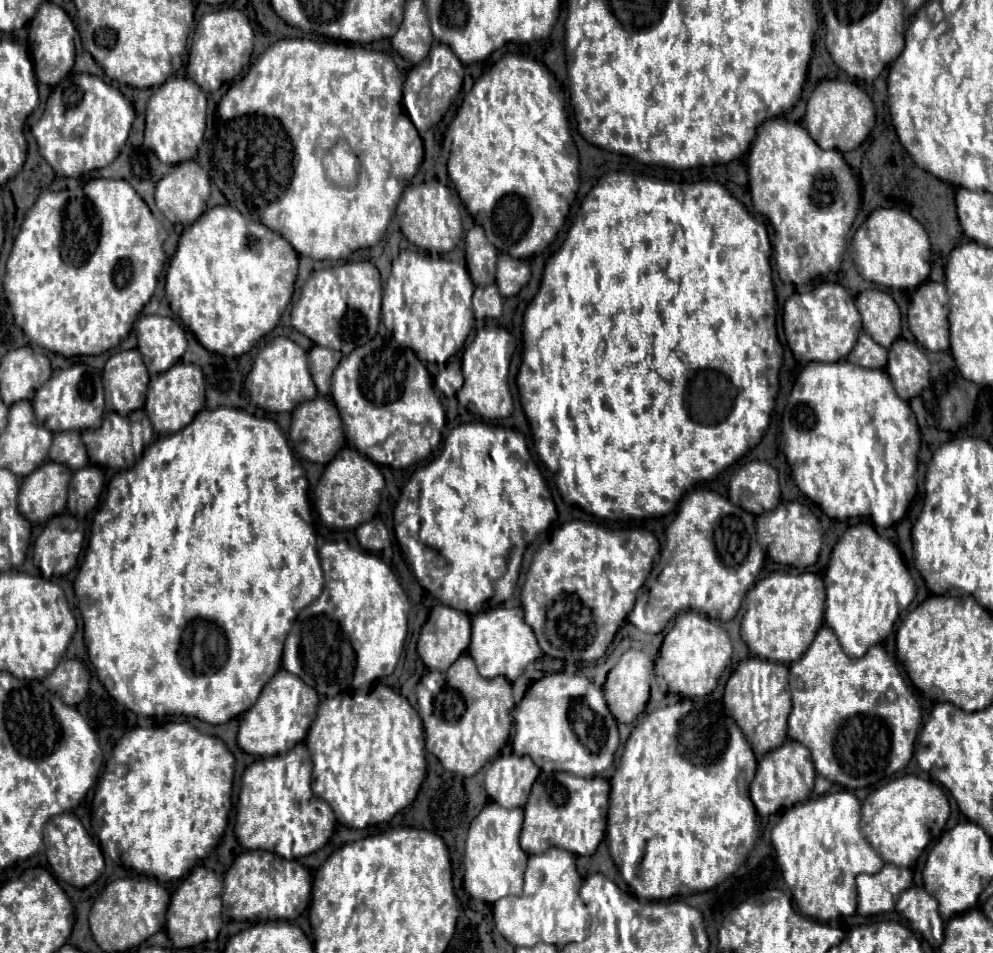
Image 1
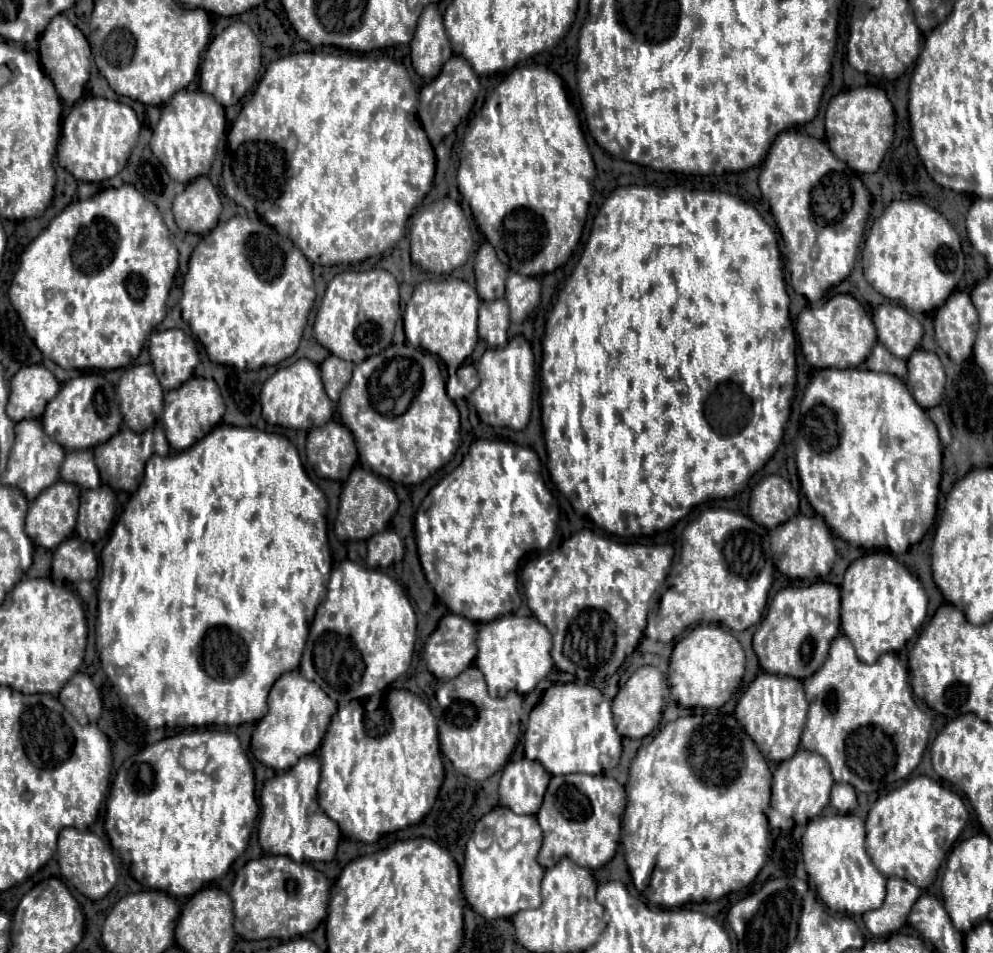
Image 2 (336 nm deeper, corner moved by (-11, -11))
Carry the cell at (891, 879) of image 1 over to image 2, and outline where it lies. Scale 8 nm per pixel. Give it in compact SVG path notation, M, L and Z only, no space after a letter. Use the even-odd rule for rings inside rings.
M889 877L885 903L881 909L867 911L863 915L865 927L873 935L889 935L889 933L899 931L905 925L907 915L909 915L913 903L919 899L919 895L921 895L919 887L911 885L905 879Z

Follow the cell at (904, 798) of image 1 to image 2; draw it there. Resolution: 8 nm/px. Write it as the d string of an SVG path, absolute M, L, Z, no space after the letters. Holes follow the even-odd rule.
M924 775L909 778L871 807L865 821L867 853L885 877L901 877L925 889L937 877L941 861L963 831L967 819L967 807L957 793Z

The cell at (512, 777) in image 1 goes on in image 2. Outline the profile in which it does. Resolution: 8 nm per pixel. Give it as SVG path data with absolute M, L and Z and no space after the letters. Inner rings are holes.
M509 761L499 781L501 805L517 815L535 815L541 807L551 775L537 761Z

